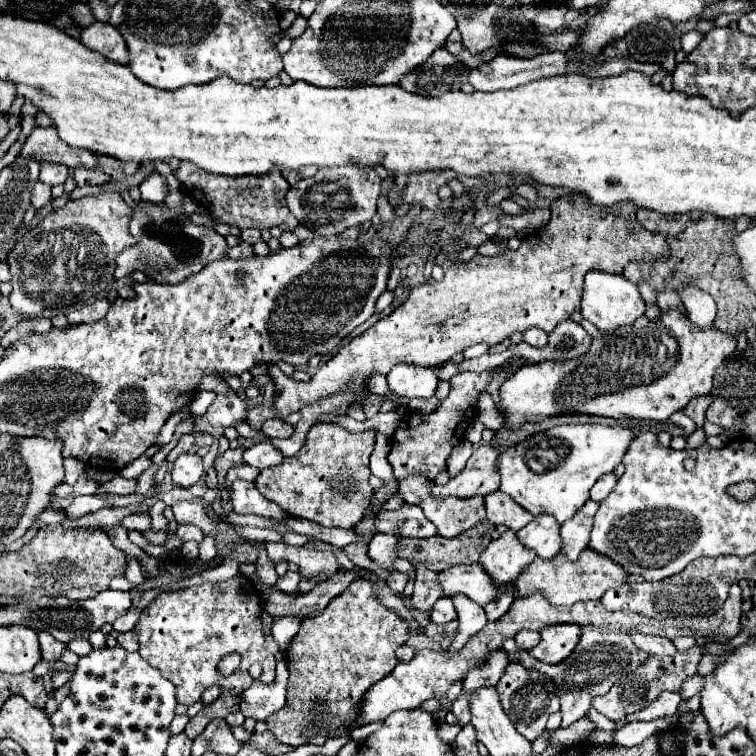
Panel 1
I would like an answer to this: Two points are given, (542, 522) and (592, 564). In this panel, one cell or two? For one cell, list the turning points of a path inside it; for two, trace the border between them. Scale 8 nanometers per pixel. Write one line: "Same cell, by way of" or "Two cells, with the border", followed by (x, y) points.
Two cells, with the border (537, 556), (541, 557), (542, 559), (548, 560), (552, 559), (552, 557), (555, 557), (560, 552)

